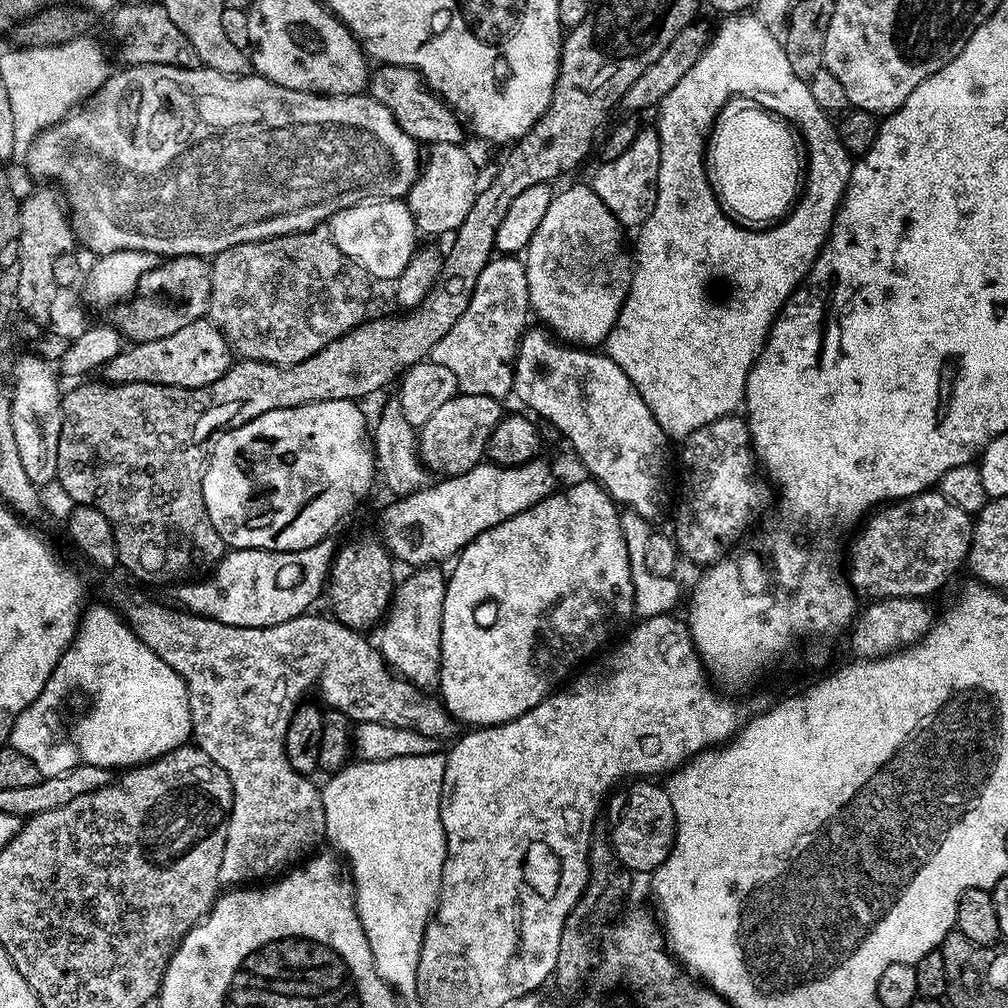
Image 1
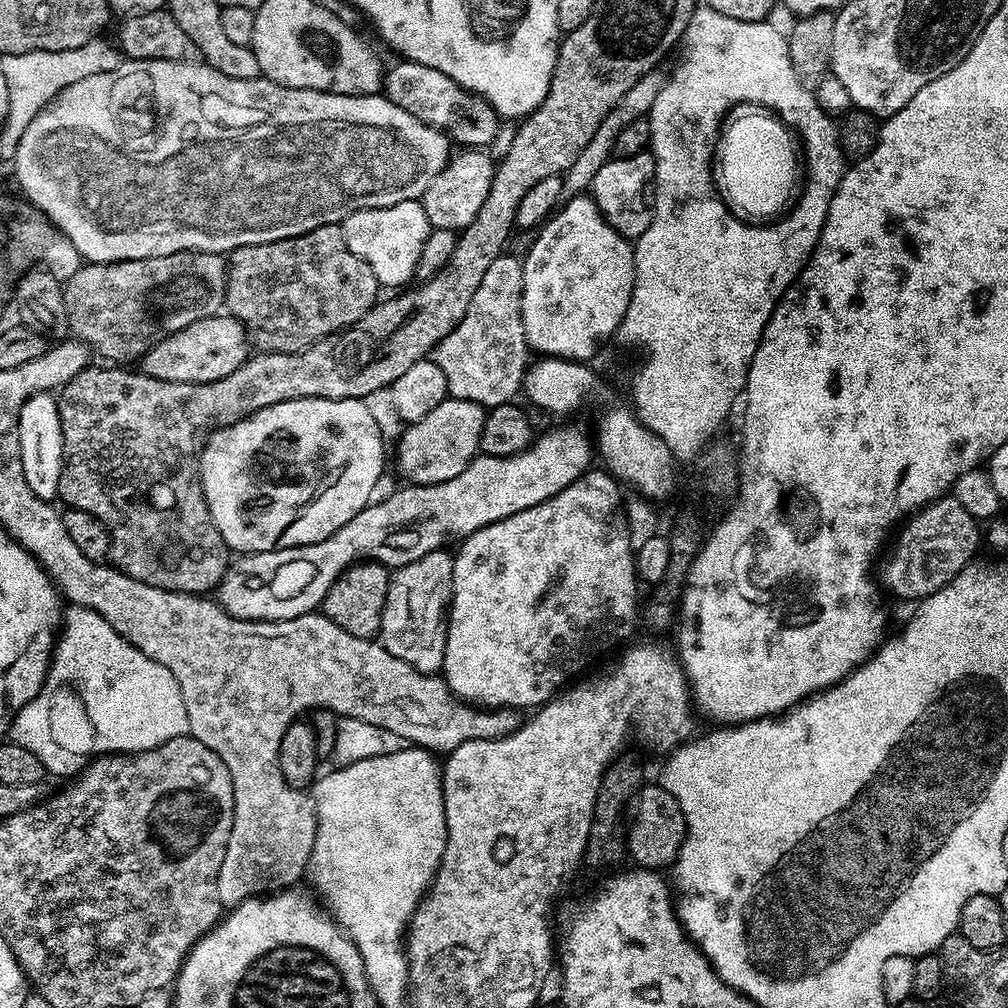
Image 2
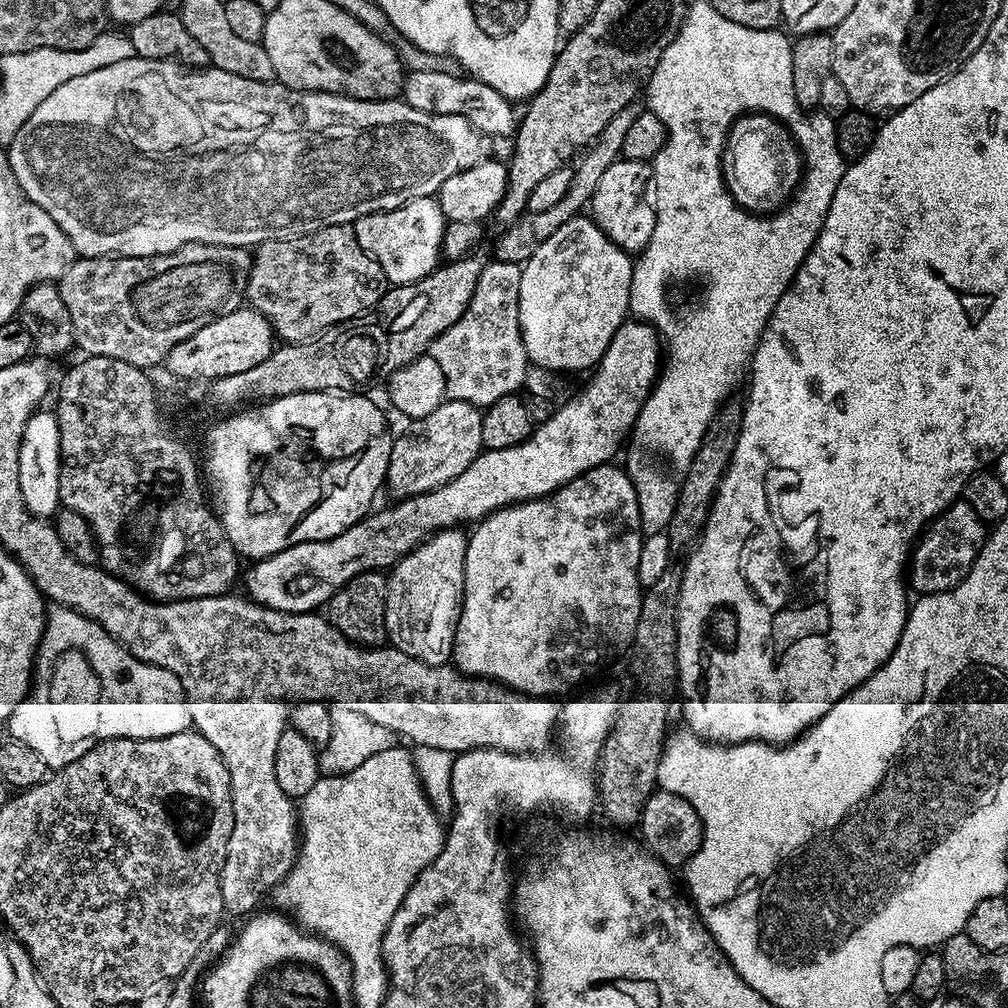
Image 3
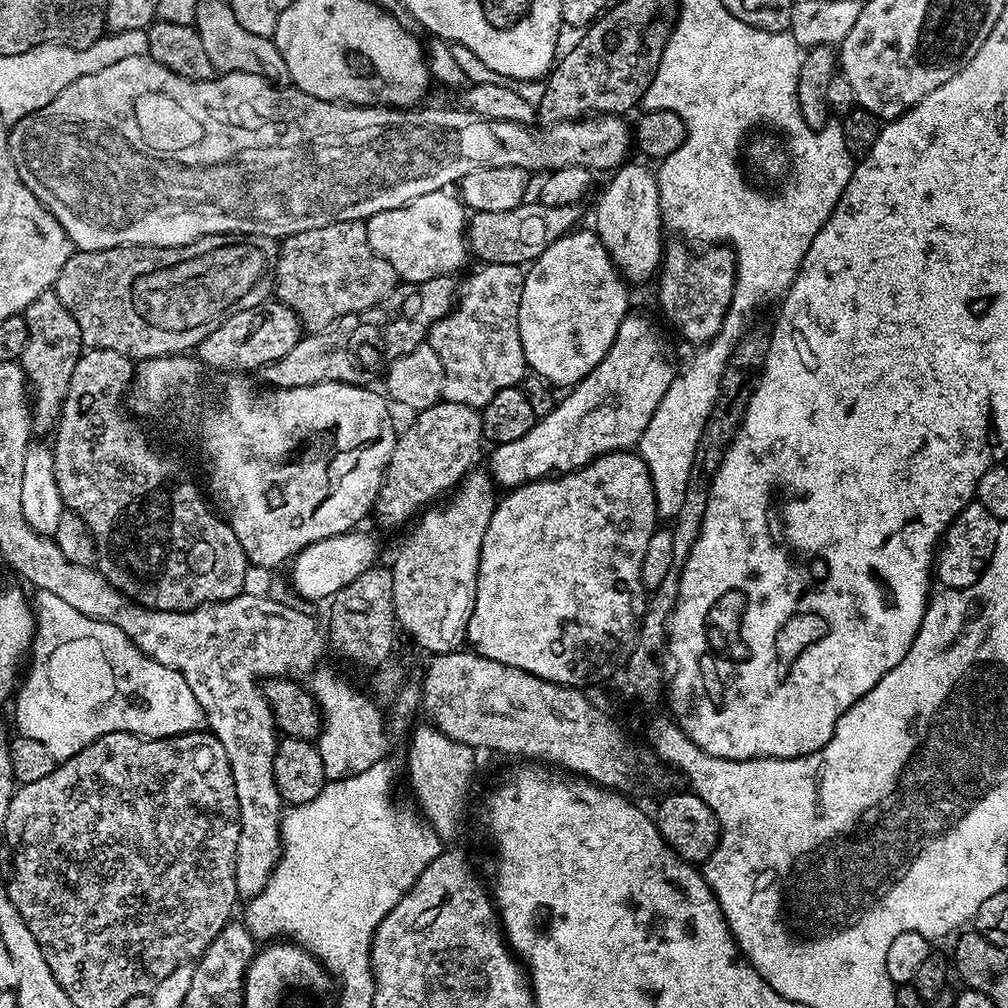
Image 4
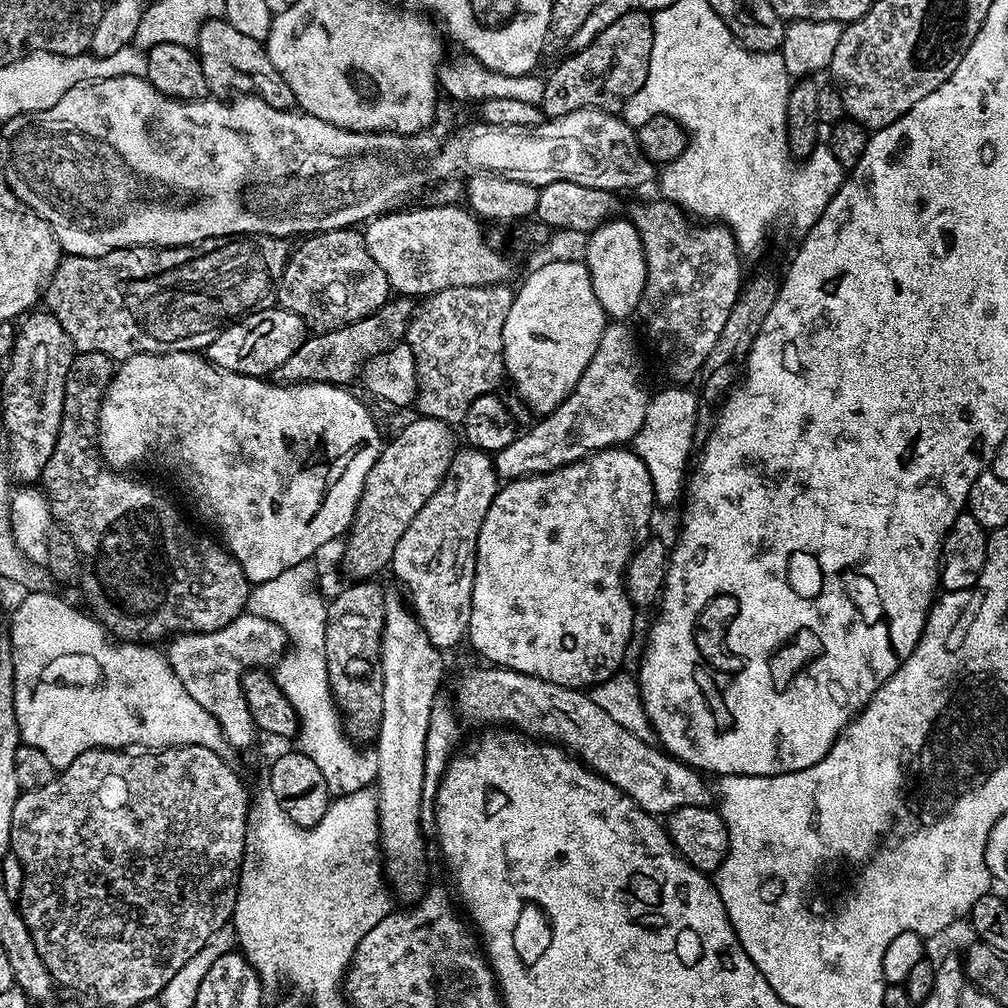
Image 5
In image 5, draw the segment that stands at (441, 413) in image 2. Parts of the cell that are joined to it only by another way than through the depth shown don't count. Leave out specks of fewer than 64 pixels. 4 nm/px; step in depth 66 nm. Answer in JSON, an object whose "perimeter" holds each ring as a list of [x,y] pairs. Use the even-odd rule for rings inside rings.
{"perimeter":[[[419,419],[410,421],[392,441],[388,440],[383,445],[380,456],[366,476],[356,514],[351,522],[350,535],[347,537],[352,541],[352,552],[364,552],[360,568],[352,564],[352,571],[348,574],[353,581],[364,580],[360,572],[376,574],[379,568],[387,569],[391,565],[398,538],[406,534],[406,526],[414,522],[414,514],[426,506],[430,494],[438,490],[458,451],[456,436],[451,428],[453,425],[449,421]]]}

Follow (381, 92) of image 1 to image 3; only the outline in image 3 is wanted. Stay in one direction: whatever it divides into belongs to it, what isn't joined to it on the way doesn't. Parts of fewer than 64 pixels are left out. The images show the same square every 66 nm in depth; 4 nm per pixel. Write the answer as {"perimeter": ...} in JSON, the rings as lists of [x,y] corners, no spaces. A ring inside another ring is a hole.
{"perimeter":[[[420,68],[417,72],[409,71],[404,77],[402,99],[405,104],[439,116],[461,116],[466,118],[484,135],[493,138],[500,136],[515,137],[518,127],[518,112],[515,112],[513,101],[508,100],[494,86],[484,84],[467,75],[451,76],[448,72],[439,72],[436,68]]]}

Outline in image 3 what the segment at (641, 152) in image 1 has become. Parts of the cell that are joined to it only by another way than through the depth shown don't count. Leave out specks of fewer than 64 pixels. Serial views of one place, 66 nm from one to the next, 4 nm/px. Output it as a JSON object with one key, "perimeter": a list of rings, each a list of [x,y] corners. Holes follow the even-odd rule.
{"perimeter":[[[621,158],[613,162],[606,174],[602,174],[598,190],[594,190],[590,205],[591,215],[600,229],[629,254],[643,252],[650,242],[650,234],[654,234],[656,210],[649,196],[651,182],[652,166],[649,161]]]}

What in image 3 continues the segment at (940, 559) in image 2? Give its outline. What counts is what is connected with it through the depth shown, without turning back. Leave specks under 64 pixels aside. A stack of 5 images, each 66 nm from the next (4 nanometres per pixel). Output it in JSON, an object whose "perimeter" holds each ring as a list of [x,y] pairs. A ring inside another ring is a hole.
{"perimeter":[[[957,502],[955,504],[951,504],[951,506],[946,509],[943,514],[937,516],[935,520],[932,521],[931,524],[928,525],[927,528],[924,529],[922,535],[915,541],[914,547],[910,552],[910,572],[912,568],[912,580],[910,576],[910,584],[917,588],[917,593],[927,594],[929,592],[949,592],[953,586],[956,584],[961,584],[966,578],[966,574],[970,571],[970,569],[974,566],[974,562],[978,558],[978,554],[980,553],[980,548],[984,545],[984,541],[986,539],[986,522],[983,520],[979,514],[974,510],[974,506],[970,506],[967,502]]]}

